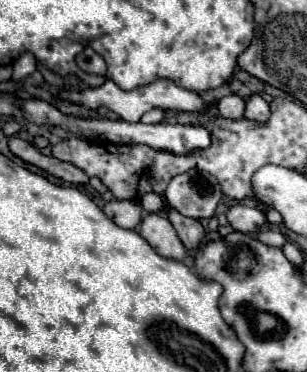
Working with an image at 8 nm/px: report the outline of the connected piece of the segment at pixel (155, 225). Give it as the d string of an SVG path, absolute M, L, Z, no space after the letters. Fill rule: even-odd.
M149 213L141 221L141 231L139 233L161 257L181 261L185 257L185 253L187 253L181 239L177 237L171 221L165 215Z

